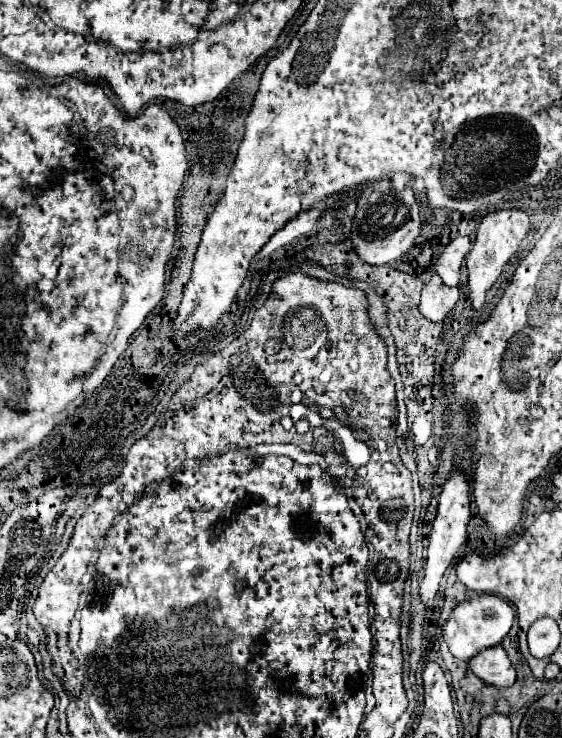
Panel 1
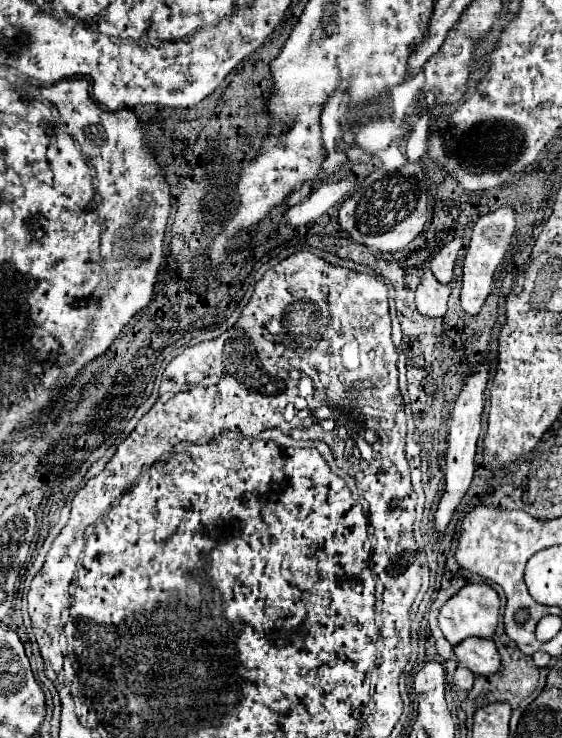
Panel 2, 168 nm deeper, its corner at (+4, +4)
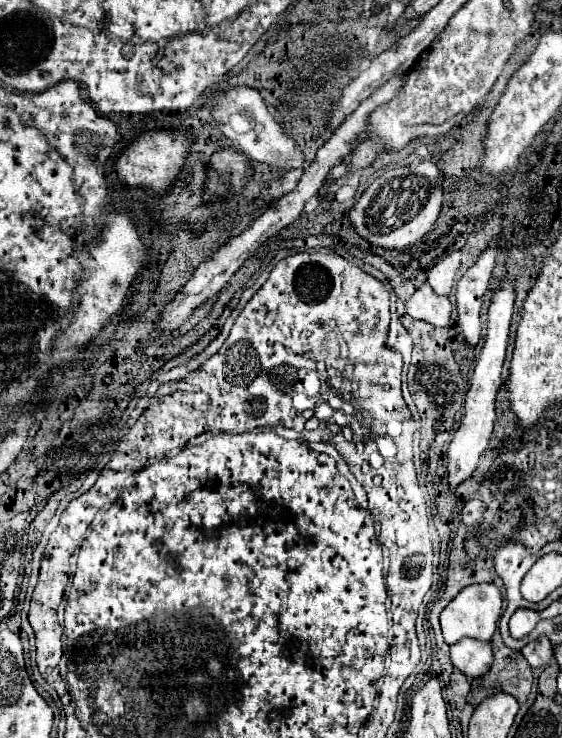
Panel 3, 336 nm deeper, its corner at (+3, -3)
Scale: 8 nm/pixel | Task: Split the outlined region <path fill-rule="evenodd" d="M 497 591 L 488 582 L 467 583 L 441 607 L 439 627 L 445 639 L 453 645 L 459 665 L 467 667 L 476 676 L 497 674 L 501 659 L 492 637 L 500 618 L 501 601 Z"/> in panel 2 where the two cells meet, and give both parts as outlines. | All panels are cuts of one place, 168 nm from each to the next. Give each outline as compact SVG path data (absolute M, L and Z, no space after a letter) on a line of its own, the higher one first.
M488 582L467 583L441 607L439 627L451 645L461 644L469 637L492 639L500 618L501 601L497 591Z
M469 637L454 645L459 665L467 667L476 676L497 674L501 659L492 639Z

